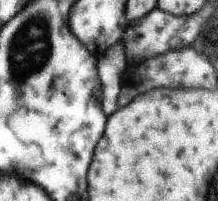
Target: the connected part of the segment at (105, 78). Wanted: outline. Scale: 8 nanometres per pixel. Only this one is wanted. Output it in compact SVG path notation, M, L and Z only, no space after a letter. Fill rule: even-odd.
M119 43L107 49L97 64L98 75L102 83L102 109L106 115L111 115L118 108L118 96L121 90L120 76L126 74L125 48Z

